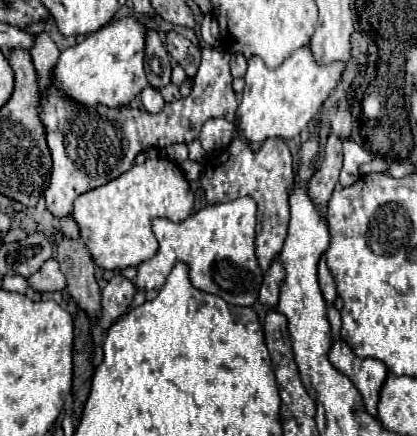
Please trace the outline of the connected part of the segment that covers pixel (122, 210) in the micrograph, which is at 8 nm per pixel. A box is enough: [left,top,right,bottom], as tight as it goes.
[73,157,193,271]

